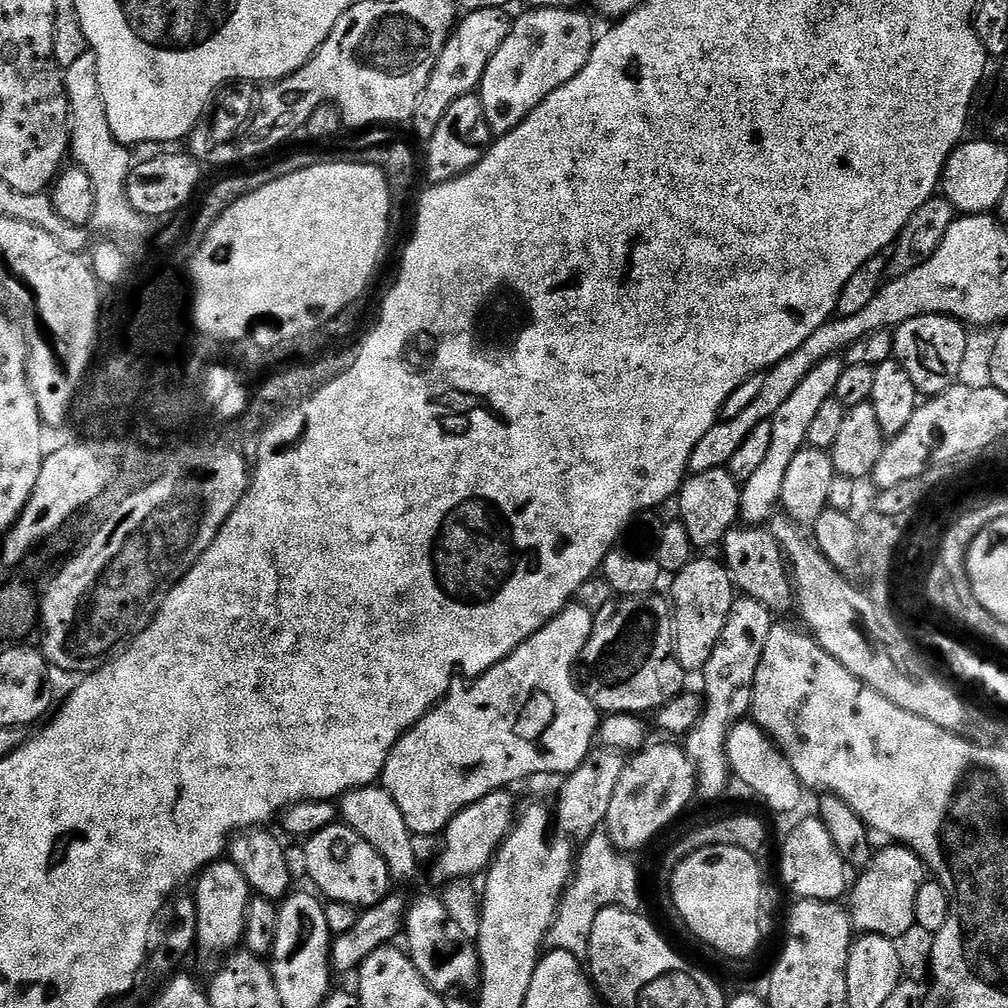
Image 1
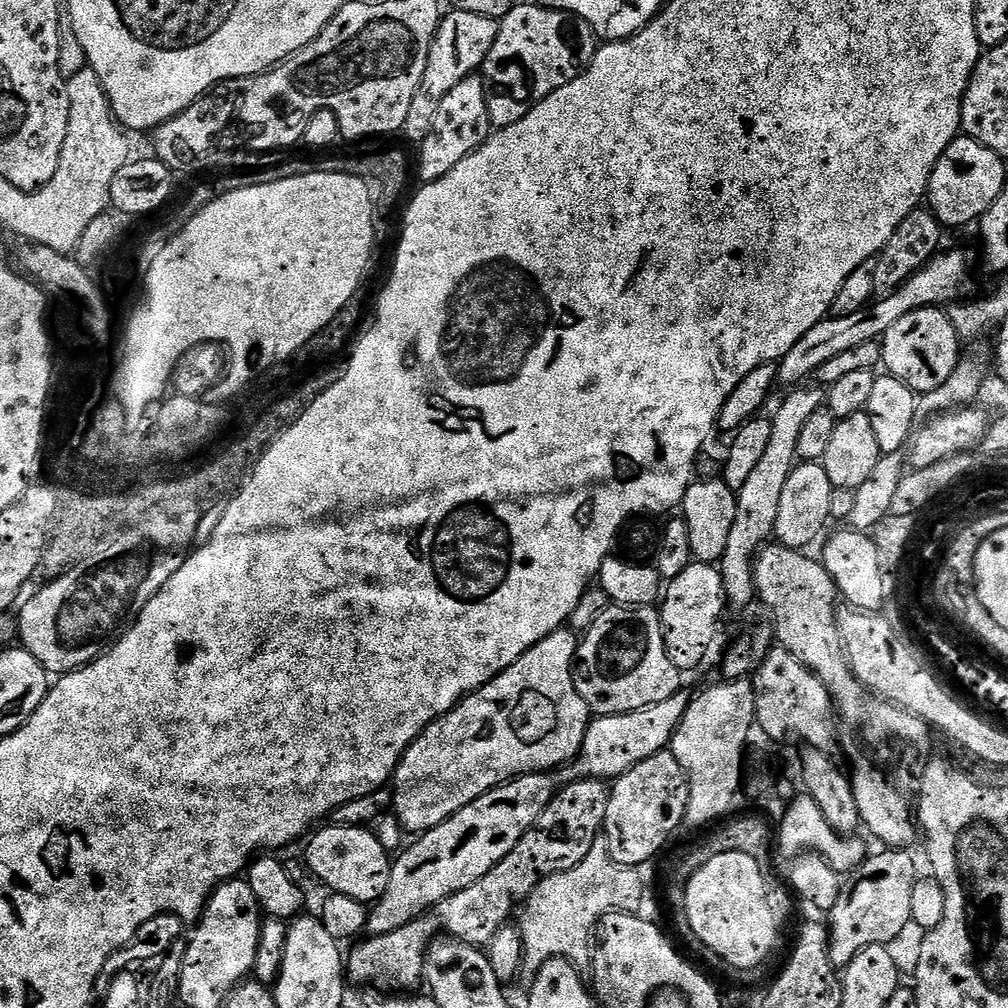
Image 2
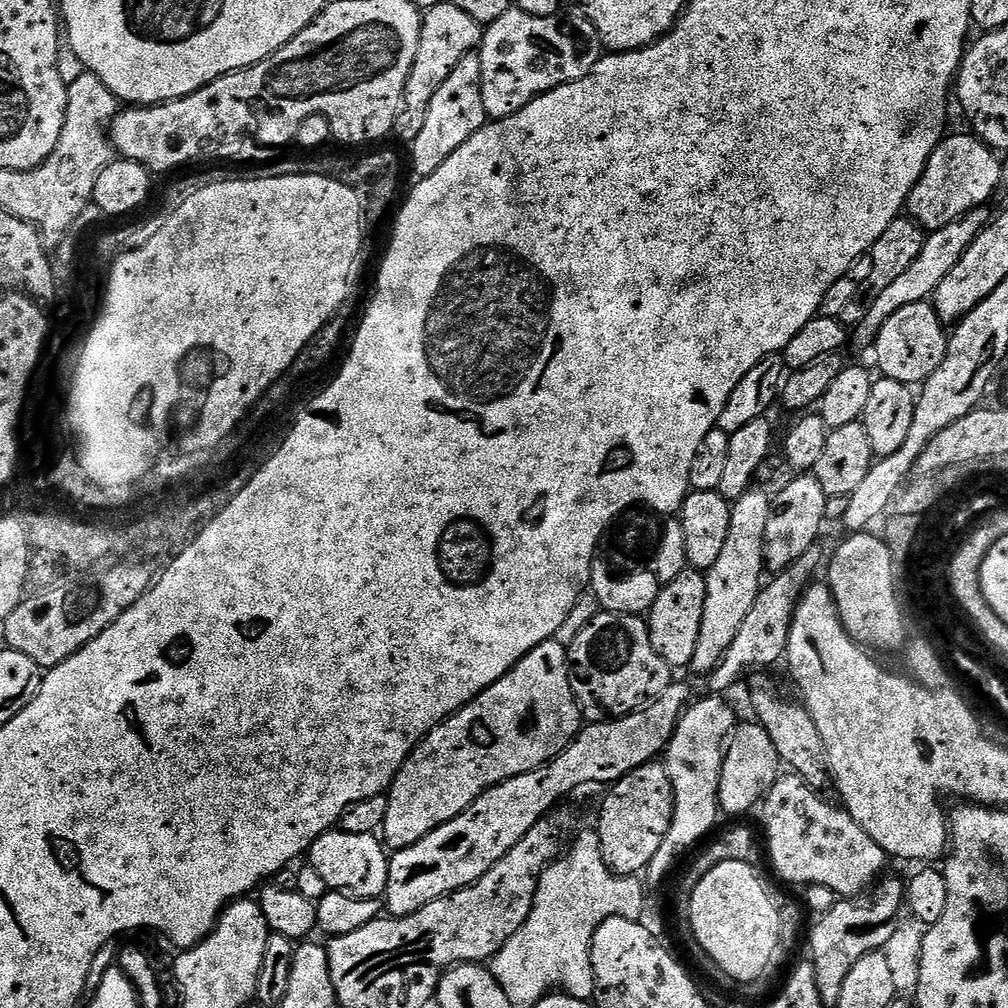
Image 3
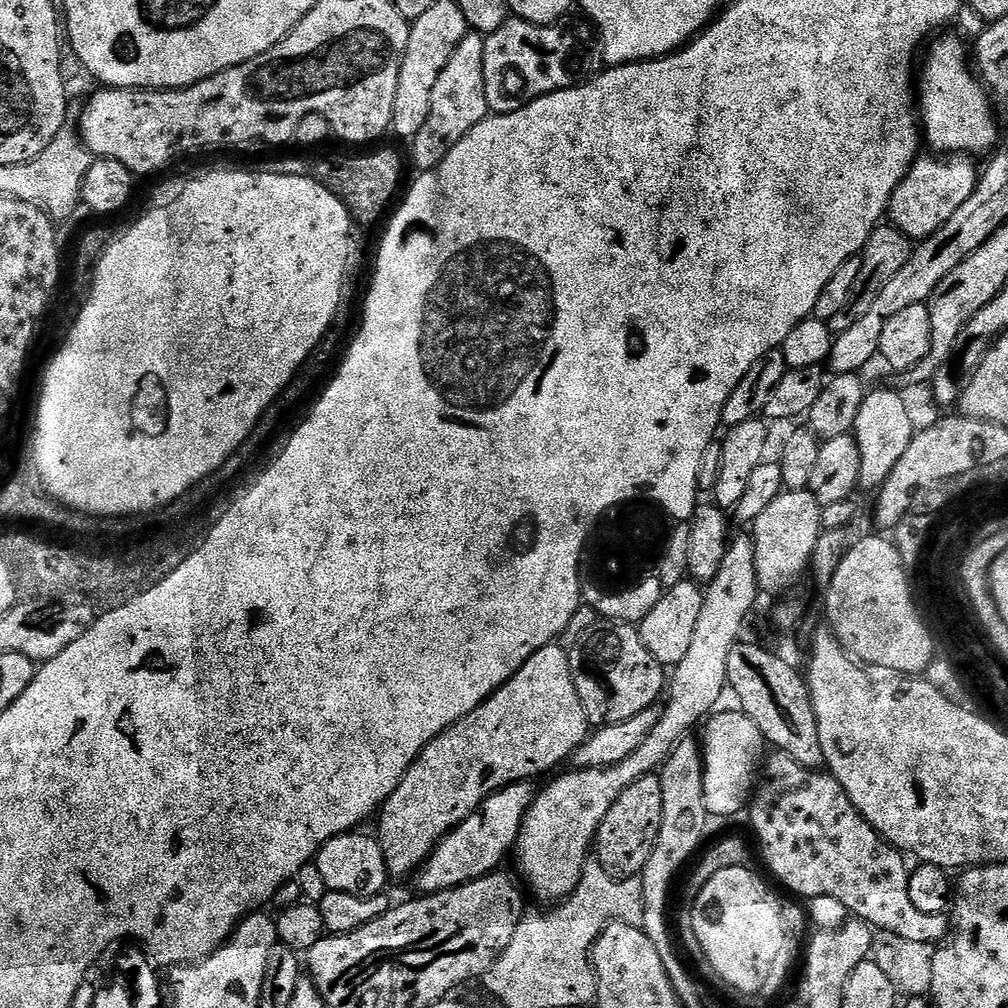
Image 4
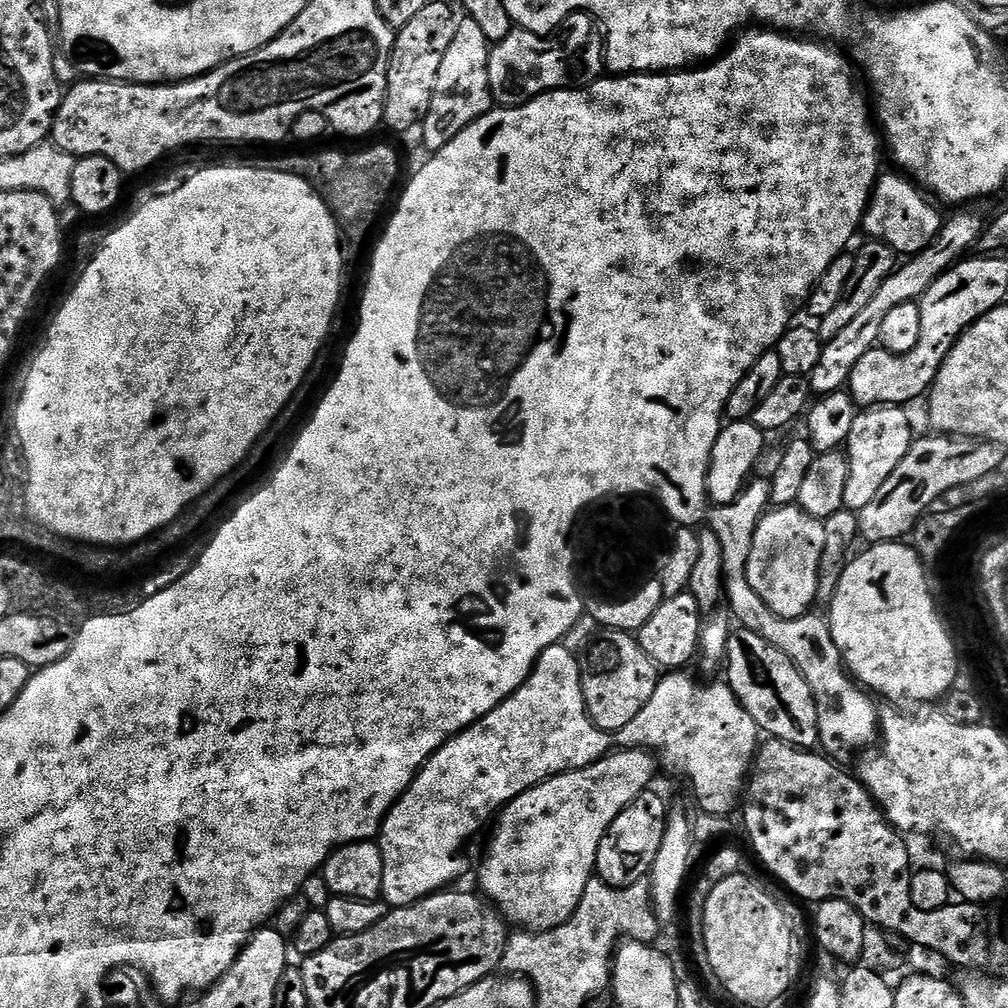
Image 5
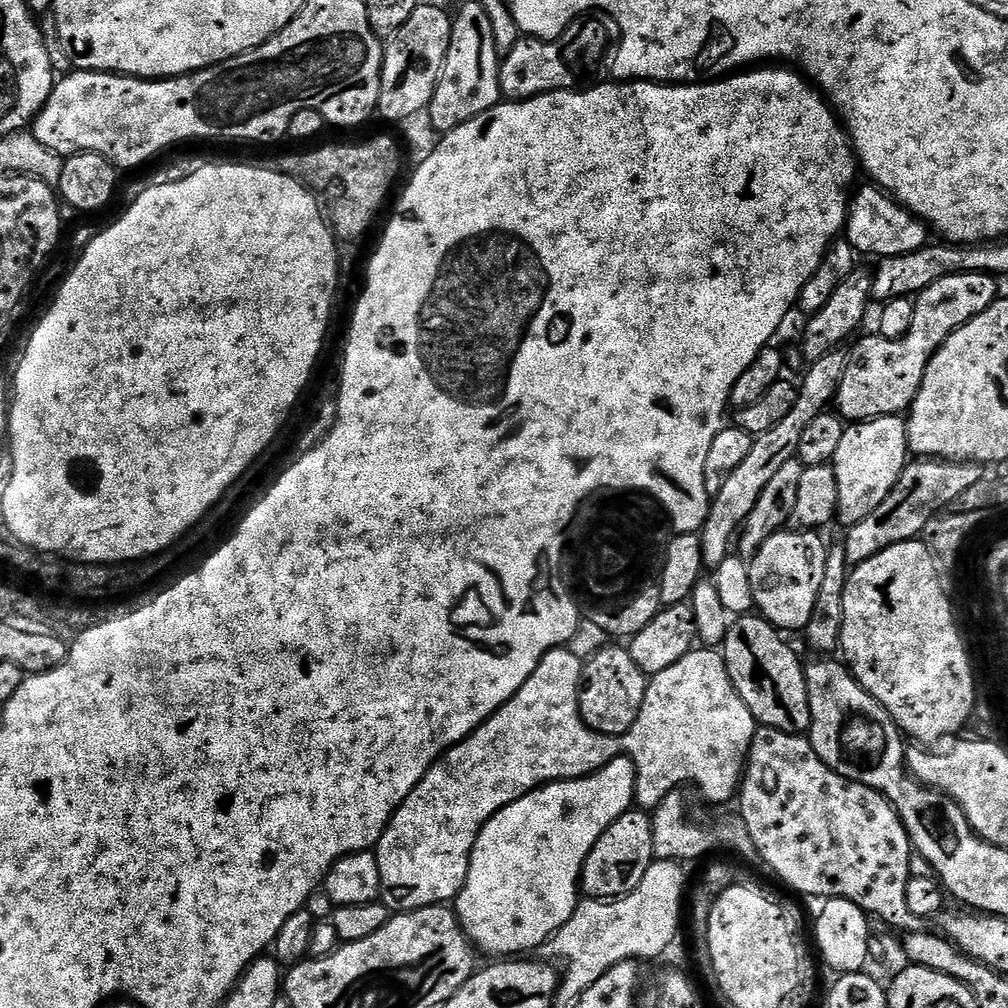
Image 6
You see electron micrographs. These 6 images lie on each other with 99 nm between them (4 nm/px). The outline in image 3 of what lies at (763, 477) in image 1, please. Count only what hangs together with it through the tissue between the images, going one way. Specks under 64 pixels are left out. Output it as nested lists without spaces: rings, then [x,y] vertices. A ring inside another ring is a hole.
[[[753,486],[732,504],[730,534],[726,534],[726,543],[720,557],[714,561],[714,566],[706,570],[706,607],[702,610],[702,631],[698,634],[698,646],[694,649],[690,665],[691,671],[699,674],[707,674],[716,669],[726,650],[730,650],[730,642],[738,638],[738,629],[746,614],[750,614],[765,583],[764,539],[766,525],[770,523],[773,497],[767,496],[762,489]]]

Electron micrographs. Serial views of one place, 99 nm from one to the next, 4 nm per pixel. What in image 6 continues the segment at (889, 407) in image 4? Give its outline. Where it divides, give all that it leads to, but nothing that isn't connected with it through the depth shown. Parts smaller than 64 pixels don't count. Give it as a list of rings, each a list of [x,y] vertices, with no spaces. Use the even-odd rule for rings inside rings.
[[[903,415],[879,416],[873,420],[849,423],[842,434],[838,454],[834,454],[831,463],[838,478],[836,515],[839,523],[851,526],[874,514],[874,510],[878,510],[878,506],[886,500],[886,494],[894,490],[909,463],[908,425]]]

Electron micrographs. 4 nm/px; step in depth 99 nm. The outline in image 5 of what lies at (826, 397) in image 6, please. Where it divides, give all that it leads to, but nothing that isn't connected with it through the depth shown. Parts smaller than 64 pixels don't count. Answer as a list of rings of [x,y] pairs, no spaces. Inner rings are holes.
[[[968,210],[957,211],[960,213],[953,220],[945,219],[944,226],[940,230],[940,237],[926,250],[905,259],[896,271],[890,274],[890,278],[886,278],[886,282],[882,282],[882,287],[879,288],[878,294],[874,294],[874,299],[836,337],[826,341],[822,350],[822,358],[818,358],[818,366],[814,366],[810,377],[812,391],[817,397],[829,396],[841,391],[847,385],[850,374],[854,374],[854,366],[858,366],[858,361],[865,354],[870,354],[872,348],[879,345],[882,322],[886,319],[886,314],[890,314],[890,310],[894,310],[894,306],[919,301],[920,297],[924,295],[924,291],[942,273],[947,272],[953,264],[979,245],[980,235],[986,227],[986,220],[983,220],[976,212],[964,211]]]

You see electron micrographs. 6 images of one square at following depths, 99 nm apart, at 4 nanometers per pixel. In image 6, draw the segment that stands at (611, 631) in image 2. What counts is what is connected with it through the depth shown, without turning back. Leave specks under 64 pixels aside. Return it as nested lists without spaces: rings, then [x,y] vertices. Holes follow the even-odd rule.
[[[627,647],[603,648],[584,664],[580,682],[580,717],[598,734],[622,736],[634,725],[649,685],[649,675],[634,662]]]

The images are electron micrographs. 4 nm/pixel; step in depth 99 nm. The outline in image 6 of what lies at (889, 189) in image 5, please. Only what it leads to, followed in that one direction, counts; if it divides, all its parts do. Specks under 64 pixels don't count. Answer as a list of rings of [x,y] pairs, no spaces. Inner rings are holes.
[[[865,183],[865,188],[857,187],[848,201],[848,220],[844,223],[843,235],[848,245],[861,257],[905,256],[925,247],[930,240],[930,229],[910,210],[906,210],[892,196],[875,184]]]

